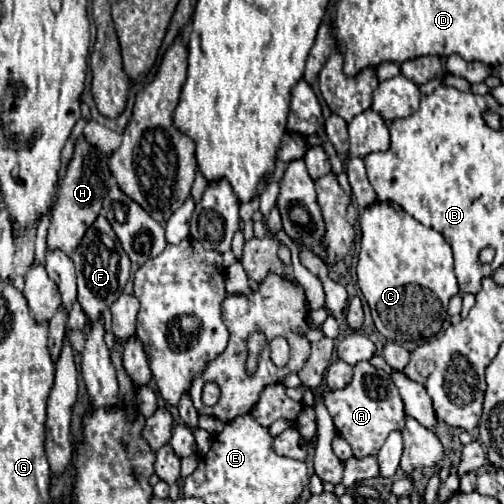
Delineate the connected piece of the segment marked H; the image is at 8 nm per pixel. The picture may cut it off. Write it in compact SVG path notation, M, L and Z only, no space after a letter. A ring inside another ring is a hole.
M81 138L75 146L75 154L73 154L73 160L69 162L67 174L59 186L59 200L55 202L55 208L51 212L51 226L47 234L47 248L51 252L61 250L65 254L71 254L79 246L83 234L99 216L103 198L107 196L107 190L109 190L107 188L109 178L111 174L107 168L107 156Z

